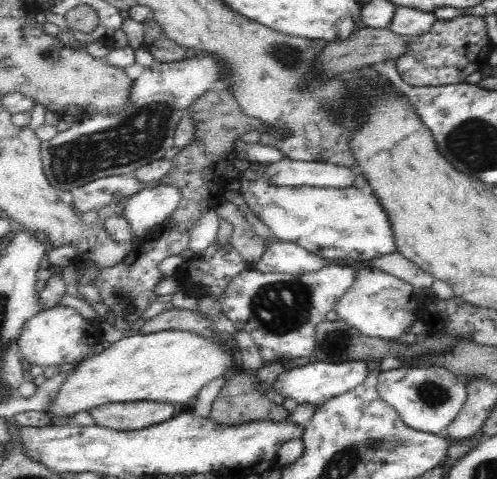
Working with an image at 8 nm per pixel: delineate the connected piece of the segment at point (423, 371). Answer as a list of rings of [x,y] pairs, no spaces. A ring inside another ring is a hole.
[[[401,367],[383,371],[378,378],[379,396],[393,407],[413,430],[442,435],[467,400],[464,381],[443,367]]]

